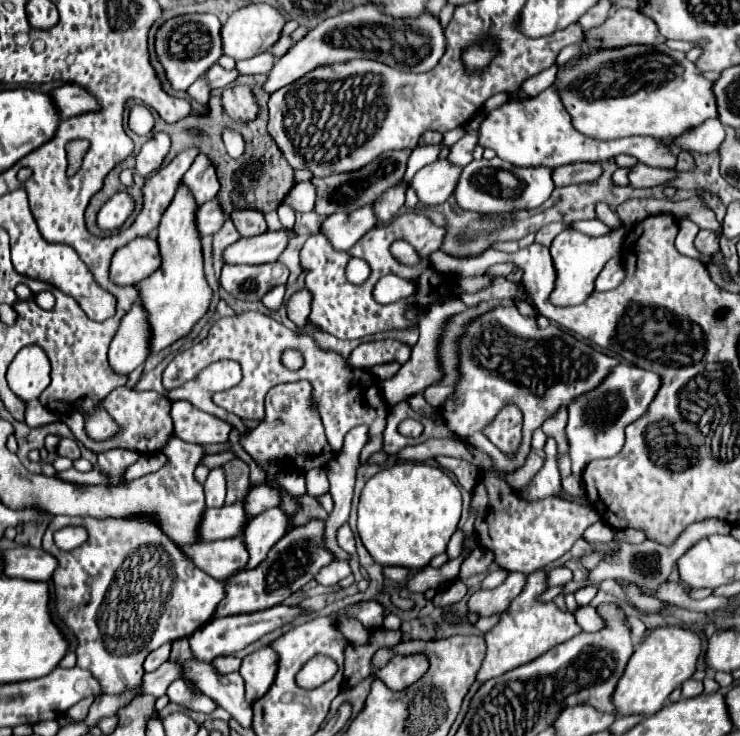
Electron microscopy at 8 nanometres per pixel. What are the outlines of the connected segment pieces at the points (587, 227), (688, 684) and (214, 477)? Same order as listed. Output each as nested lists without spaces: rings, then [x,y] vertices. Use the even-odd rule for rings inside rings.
[[[580,220],[580,222],[574,222],[572,228],[588,234],[588,236],[604,236],[608,232],[608,226],[602,224],[600,220]]]
[[[686,680],[682,684],[682,698],[694,698],[694,696],[702,694],[702,690],[704,690],[702,682],[698,682],[698,680]]]
[[[220,466],[210,470],[210,476],[208,476],[206,484],[204,484],[204,494],[206,494],[206,508],[224,506],[226,480],[224,480],[224,472],[222,472]]]

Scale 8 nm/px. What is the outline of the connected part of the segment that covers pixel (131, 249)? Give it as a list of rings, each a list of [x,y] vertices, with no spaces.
[[[154,236],[136,238],[130,244],[118,248],[112,258],[110,278],[114,284],[128,286],[138,284],[160,268],[160,250]]]

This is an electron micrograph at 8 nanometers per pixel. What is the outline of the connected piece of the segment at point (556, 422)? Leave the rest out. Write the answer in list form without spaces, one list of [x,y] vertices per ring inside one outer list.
[[[560,408],[560,410],[558,410],[552,418],[548,418],[548,420],[544,422],[544,426],[542,426],[544,434],[556,440],[556,444],[558,444],[558,454],[566,454],[566,452],[568,452],[568,438],[566,438],[566,434],[564,434],[566,418],[568,418],[566,410]]]

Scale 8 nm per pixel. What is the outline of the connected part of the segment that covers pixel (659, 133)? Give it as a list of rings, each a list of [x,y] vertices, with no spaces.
[[[666,44],[626,46],[618,50],[600,50],[588,54],[580,60],[574,60],[572,66],[560,66],[556,86],[564,106],[572,116],[576,130],[598,140],[616,140],[636,134],[656,138],[678,138],[680,134],[684,134],[684,130],[692,130],[692,126],[698,126],[708,118],[718,118],[716,96],[712,94],[714,80],[704,78],[696,64],[690,62],[684,52],[670,50]]]

